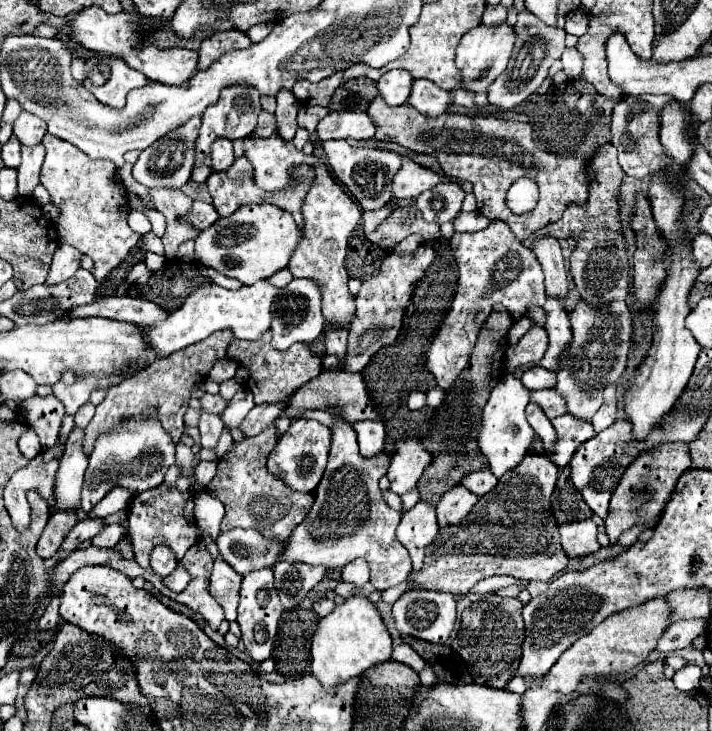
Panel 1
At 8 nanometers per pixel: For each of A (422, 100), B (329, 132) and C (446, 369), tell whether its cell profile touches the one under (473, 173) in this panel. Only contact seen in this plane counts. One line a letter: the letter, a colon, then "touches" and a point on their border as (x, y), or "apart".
A: touches (423, 113)
B: touches (373, 122)
C: touches (500, 219)

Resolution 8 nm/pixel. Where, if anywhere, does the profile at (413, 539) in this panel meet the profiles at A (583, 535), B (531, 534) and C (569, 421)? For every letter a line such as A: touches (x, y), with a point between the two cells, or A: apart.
A: apart
B: touches (424, 552)
C: apart

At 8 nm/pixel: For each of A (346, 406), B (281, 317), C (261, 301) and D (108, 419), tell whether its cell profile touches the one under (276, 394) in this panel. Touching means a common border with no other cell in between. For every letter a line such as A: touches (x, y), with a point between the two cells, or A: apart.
A: touches (306, 382)
B: touches (287, 347)
C: touches (252, 340)
D: touches (228, 347)

